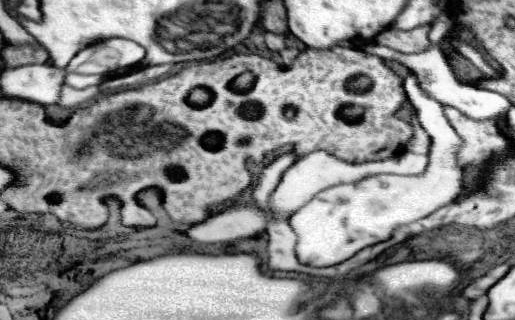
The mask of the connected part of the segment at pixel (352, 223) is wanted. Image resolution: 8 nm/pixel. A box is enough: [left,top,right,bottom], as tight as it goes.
[292,92,470,268]

